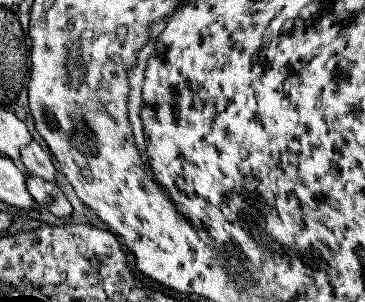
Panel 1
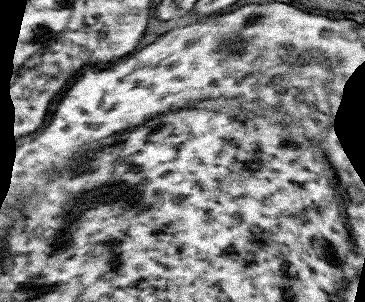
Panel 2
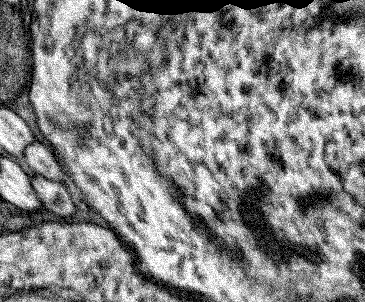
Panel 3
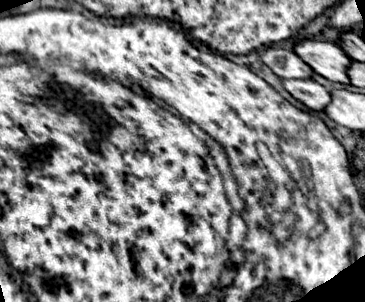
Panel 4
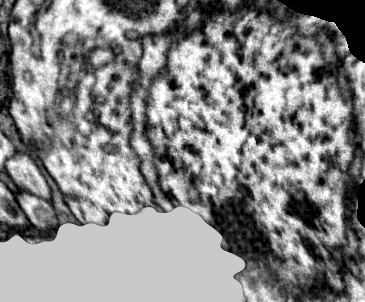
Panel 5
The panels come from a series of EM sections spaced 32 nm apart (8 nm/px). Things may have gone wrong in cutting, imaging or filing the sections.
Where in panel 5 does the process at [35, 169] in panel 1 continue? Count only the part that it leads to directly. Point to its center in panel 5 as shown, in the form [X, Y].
[21, 169]

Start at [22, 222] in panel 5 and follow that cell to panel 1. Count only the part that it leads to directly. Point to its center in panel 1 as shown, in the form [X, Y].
[6, 181]

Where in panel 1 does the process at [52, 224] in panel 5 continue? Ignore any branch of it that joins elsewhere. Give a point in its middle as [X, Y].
[49, 196]

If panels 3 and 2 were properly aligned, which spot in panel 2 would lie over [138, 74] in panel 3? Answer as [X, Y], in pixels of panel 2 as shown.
[278, 115]

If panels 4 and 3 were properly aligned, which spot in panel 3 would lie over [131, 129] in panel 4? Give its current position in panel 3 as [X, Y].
[223, 190]

